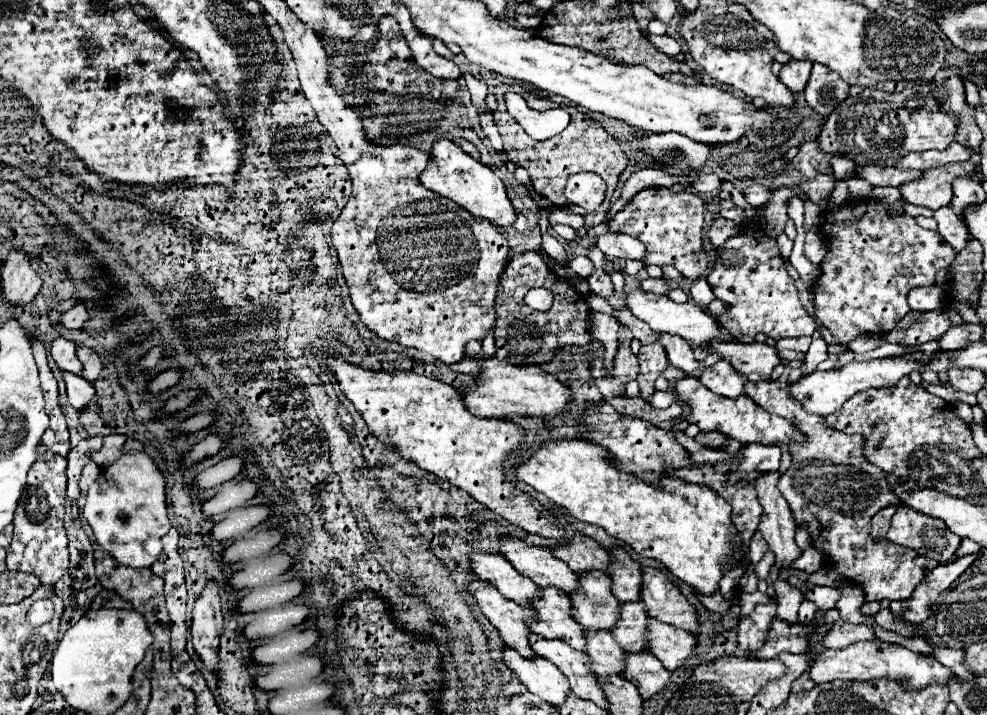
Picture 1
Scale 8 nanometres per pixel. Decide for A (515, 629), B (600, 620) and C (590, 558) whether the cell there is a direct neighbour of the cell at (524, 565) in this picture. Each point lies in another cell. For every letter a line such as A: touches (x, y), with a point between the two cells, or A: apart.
A: apart
B: touches (578, 586)
C: touches (564, 562)

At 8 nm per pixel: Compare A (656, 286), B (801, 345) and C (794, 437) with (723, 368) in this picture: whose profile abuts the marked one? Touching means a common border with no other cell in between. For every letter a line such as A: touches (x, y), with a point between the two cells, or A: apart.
A: apart
B: apart
C: touches (716, 393)

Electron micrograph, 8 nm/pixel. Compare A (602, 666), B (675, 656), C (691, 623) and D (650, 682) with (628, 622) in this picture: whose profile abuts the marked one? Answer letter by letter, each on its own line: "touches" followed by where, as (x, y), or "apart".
A: touches (616, 642)
B: touches (644, 634)
C: touches (645, 608)
D: touches (635, 652)

